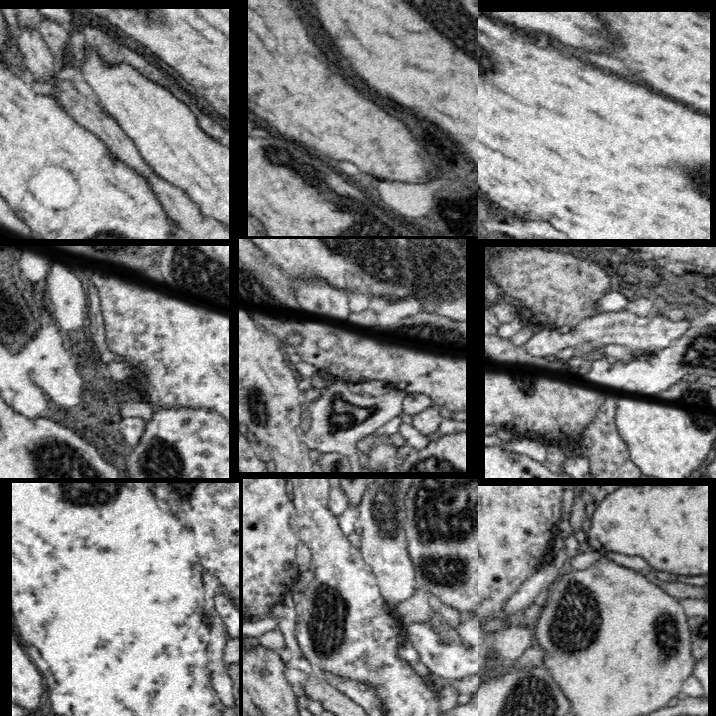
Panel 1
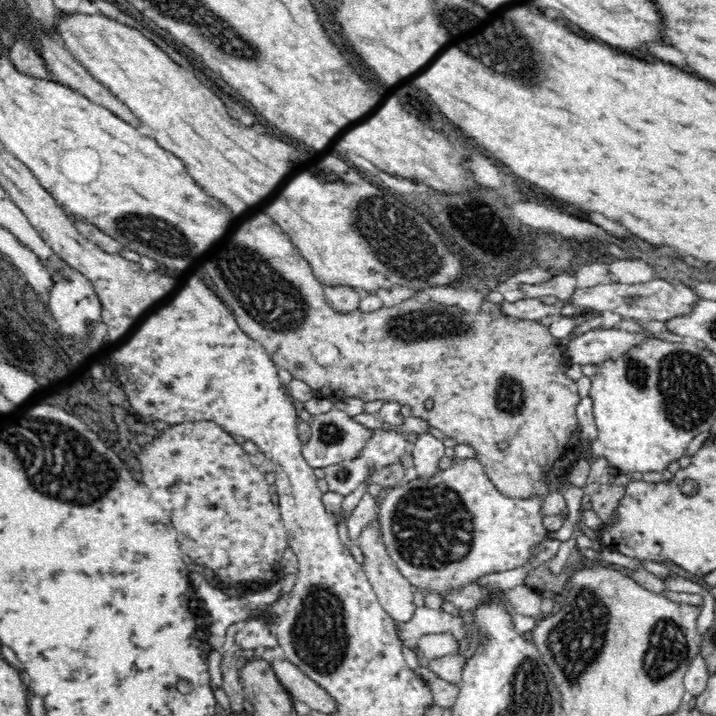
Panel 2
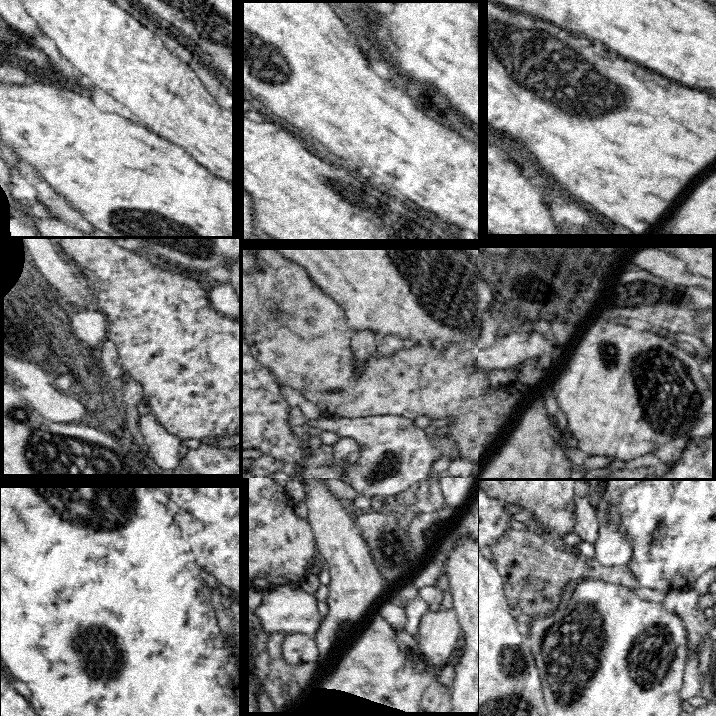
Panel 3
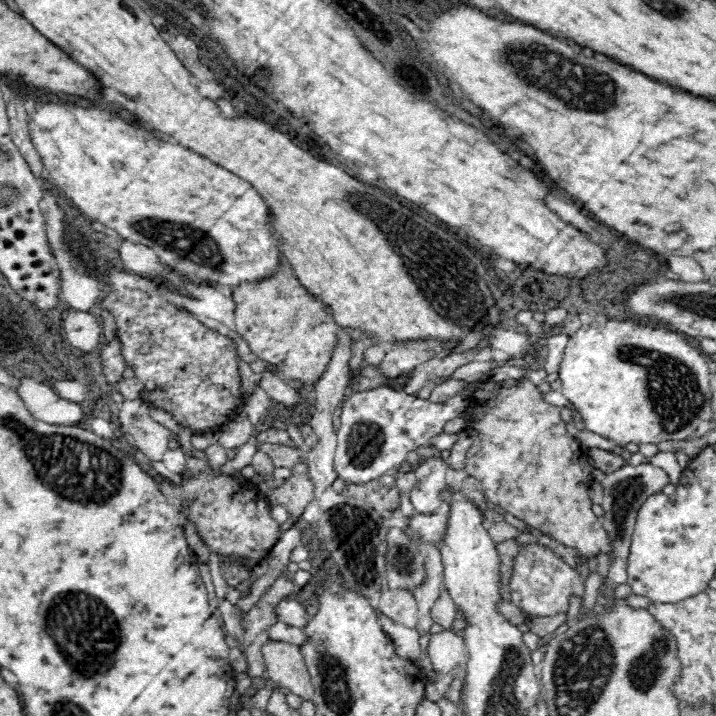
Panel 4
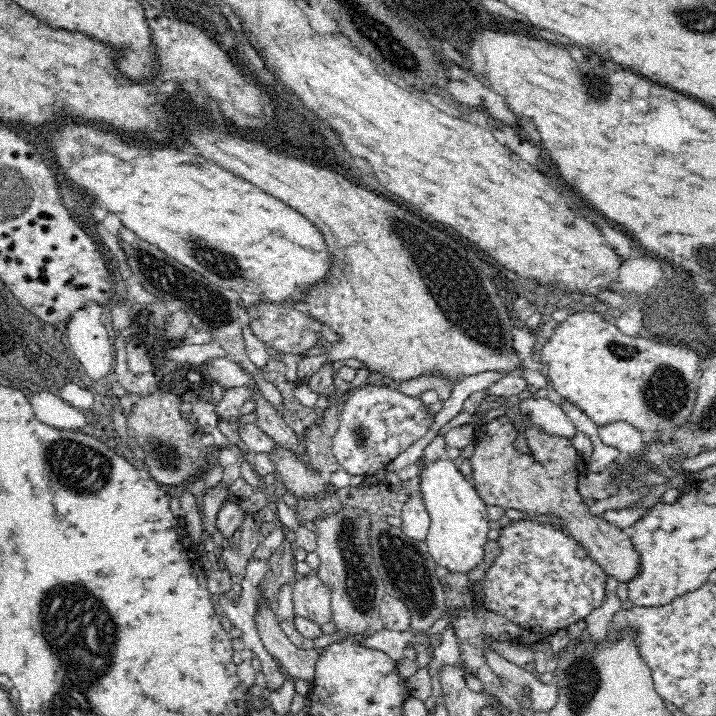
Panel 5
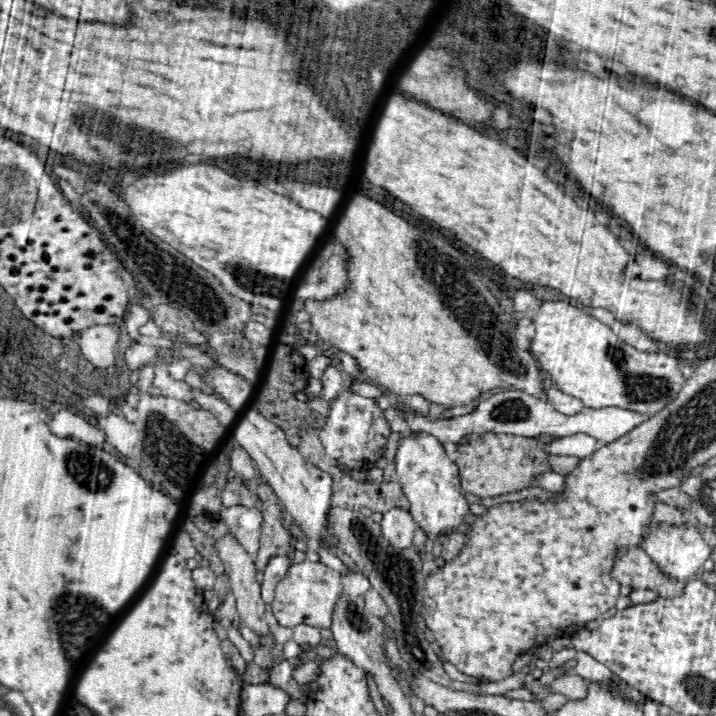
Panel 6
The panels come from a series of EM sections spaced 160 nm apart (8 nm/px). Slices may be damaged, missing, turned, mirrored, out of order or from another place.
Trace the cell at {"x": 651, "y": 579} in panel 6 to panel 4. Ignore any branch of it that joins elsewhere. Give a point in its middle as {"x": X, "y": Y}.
{"x": 521, "y": 448}

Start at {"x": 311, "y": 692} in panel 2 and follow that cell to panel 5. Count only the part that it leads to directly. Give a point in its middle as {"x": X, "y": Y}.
{"x": 299, "y": 665}

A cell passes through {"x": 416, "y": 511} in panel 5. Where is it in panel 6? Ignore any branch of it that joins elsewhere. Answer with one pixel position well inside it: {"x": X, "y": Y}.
{"x": 399, "y": 526}

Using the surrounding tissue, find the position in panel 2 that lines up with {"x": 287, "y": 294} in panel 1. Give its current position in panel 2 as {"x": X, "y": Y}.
{"x": 293, "y": 270}

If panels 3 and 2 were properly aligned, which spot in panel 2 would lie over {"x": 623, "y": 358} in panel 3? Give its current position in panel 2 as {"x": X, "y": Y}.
{"x": 640, "y": 359}

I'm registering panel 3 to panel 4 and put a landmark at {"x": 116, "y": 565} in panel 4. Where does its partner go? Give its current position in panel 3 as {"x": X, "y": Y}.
{"x": 126, "y": 583}

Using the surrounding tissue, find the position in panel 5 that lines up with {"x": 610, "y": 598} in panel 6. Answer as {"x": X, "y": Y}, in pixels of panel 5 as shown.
{"x": 613, "y": 600}

